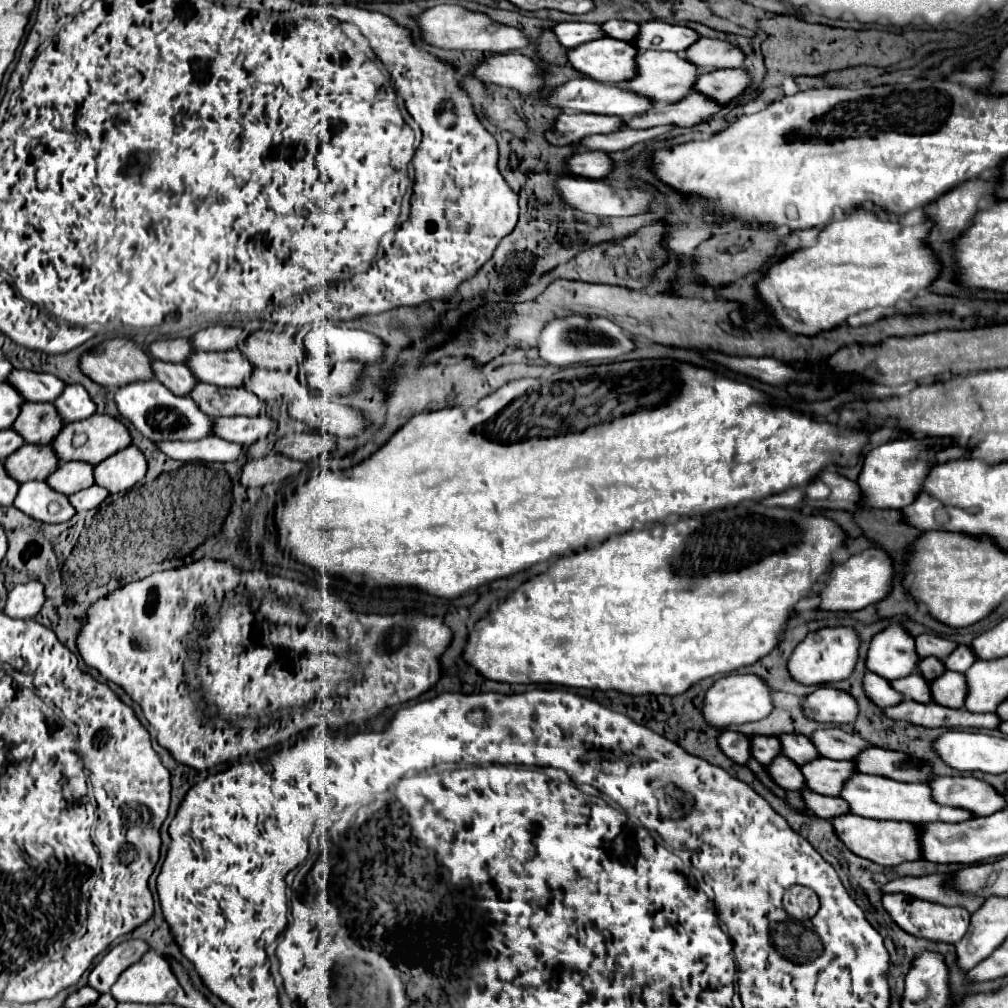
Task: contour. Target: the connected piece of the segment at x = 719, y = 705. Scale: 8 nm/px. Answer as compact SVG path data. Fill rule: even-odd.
M727 675L717 679L705 693L701 713L707 725L725 729L749 721L759 721L771 713L771 689L755 675Z

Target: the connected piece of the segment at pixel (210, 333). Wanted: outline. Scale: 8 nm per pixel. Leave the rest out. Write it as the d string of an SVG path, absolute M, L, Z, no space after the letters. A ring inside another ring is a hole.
M213 325L197 331L191 337L191 345L195 351L229 351L229 349L237 349L243 337L245 333L241 329Z

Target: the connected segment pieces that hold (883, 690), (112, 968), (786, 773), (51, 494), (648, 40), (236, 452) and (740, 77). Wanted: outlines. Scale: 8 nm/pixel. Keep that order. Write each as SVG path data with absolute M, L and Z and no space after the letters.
M869 671L863 675L863 689L865 689L865 695L877 707L897 705L901 701L899 693L895 693L895 689L891 689L891 685L887 681L883 681L883 677L877 677L875 673L869 673Z
M129 939L119 945L115 945L89 973L89 987L97 989L101 995L109 993L117 977L133 963L141 959L141 955L147 951L147 943L141 939Z
M779 755L771 761L771 765L765 767L769 777L779 785L783 787L785 791L801 791L805 787L805 781L803 781L803 775L799 773L799 765L787 761L787 757Z
M29 481L19 487L13 507L41 523L63 523L75 515L67 495L55 493L45 481Z
M647 21L639 25L639 33L633 39L633 45L639 51L673 51L681 53L685 51L691 43L695 43L699 35L685 27L685 25L669 25L663 21Z
M203 437L199 441L161 441L157 443L169 459L175 461L235 461L241 457L243 447L239 443L229 443L219 437Z
M717 69L715 73L701 73L693 83L693 91L705 95L707 99L725 105L749 85L749 73L745 69Z

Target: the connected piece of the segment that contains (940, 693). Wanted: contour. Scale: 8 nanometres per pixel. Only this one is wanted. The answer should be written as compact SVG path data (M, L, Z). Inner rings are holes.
M945 671L935 681L931 681L931 697L935 703L951 709L961 709L967 689L961 673Z

